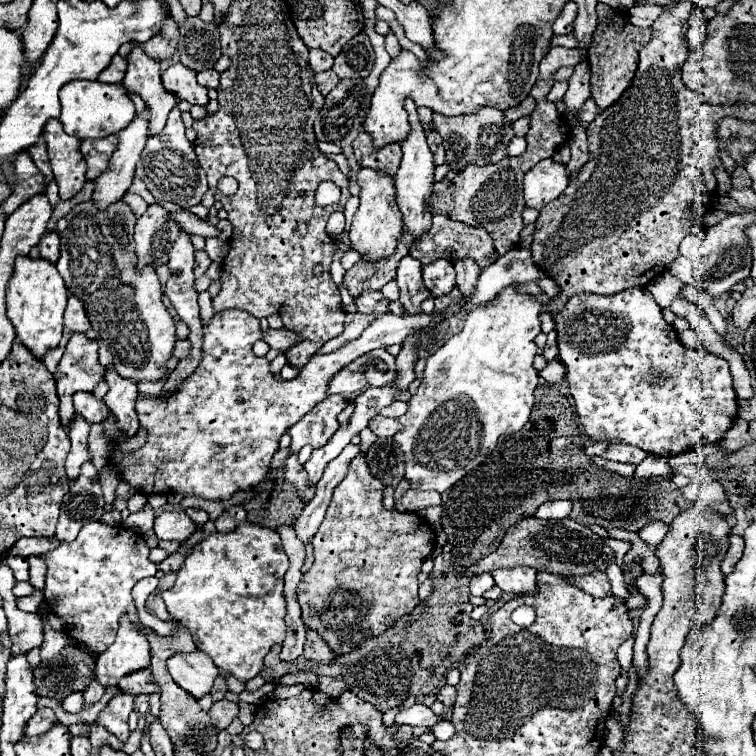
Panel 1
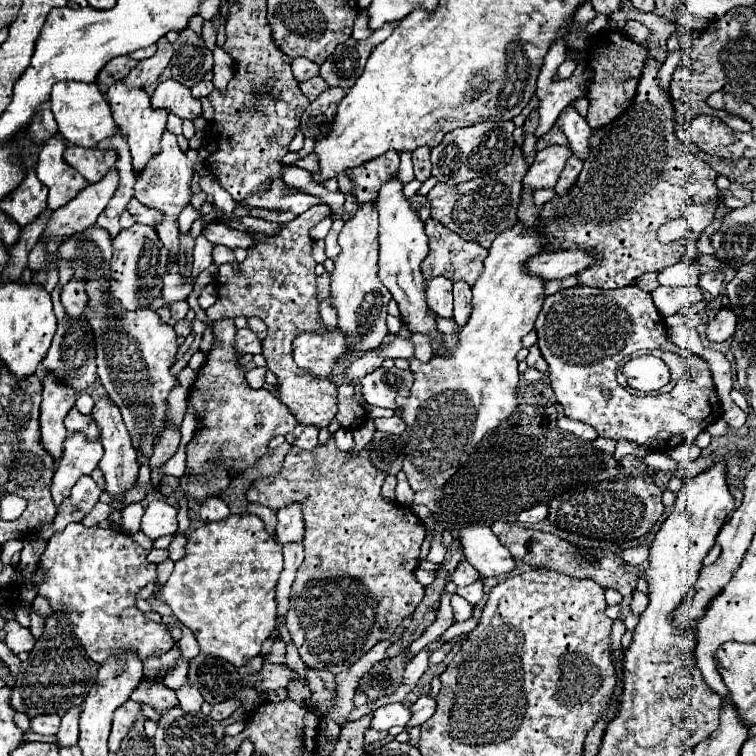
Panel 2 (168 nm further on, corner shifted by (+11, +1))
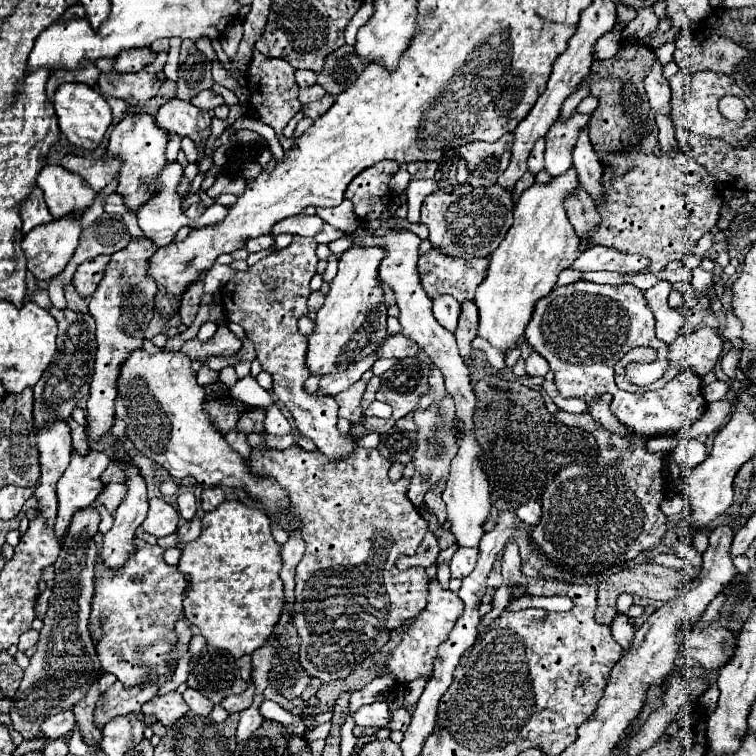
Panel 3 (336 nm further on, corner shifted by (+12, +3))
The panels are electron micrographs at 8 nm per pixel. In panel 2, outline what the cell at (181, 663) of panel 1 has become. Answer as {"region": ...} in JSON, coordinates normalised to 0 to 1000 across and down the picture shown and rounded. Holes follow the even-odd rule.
{"region":[[[242,906],[237,914],[234,914],[234,925],[237,925],[237,935],[247,943],[261,943],[266,940],[266,933],[269,933],[269,922],[263,917],[261,909],[255,906]]]}

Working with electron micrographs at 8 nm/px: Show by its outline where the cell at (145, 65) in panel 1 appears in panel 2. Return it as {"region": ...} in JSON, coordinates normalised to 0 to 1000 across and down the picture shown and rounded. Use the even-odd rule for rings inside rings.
{"region":[[[160,107],[149,110],[144,115],[142,134],[149,144],[149,157],[157,168],[157,173],[168,184],[168,192],[171,192],[171,200],[173,200],[173,208],[176,208],[176,226],[184,231],[194,221],[197,210],[202,210],[202,205],[208,205],[208,200],[213,200],[210,189],[213,189],[213,179],[218,176],[221,147],[202,144],[200,136],[197,136],[197,128],[192,126],[189,118],[171,118]]]}

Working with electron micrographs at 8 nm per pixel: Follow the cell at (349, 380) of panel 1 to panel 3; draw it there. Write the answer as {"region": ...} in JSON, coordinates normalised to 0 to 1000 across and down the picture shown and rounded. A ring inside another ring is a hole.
{"region":[[[532,440],[516,443],[497,464],[500,472],[521,472],[521,475],[534,475],[534,472],[548,472],[553,464],[553,456],[542,448],[537,448]]]}

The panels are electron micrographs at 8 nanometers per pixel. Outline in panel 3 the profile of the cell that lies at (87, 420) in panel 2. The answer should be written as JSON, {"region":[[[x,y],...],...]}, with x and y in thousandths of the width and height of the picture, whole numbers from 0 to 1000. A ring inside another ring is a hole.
{"region":[[[90,552],[87,554],[87,560],[93,562],[93,567],[95,567],[95,591],[98,591],[98,597],[101,599],[106,599],[106,602],[114,602],[119,594],[116,594],[116,575],[114,575],[114,565],[111,562],[106,562],[106,560],[101,560],[95,552]]]}

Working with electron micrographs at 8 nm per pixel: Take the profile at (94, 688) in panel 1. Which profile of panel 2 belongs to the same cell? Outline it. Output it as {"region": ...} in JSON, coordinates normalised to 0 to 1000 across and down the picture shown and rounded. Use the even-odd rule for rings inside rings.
{"region":[[[97,935],[89,940],[89,946],[81,951],[81,964],[73,972],[75,988],[97,988],[102,985],[102,972],[104,972],[104,946],[107,935]]]}

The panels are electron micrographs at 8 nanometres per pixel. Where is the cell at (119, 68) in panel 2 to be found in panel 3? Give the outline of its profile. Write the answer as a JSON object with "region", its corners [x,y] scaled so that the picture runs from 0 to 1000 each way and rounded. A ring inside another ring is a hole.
{"region":[[[175,65],[175,70],[159,70],[159,75],[153,75],[153,81],[151,81],[151,94],[156,94],[156,97],[185,94],[196,83],[201,83],[204,73],[206,70],[201,70],[198,65]]]}

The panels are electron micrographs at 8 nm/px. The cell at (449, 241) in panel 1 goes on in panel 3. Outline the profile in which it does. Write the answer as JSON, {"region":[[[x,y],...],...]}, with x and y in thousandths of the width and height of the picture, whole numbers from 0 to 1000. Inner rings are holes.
{"region":[[[569,327],[553,345],[556,369],[561,374],[561,385],[569,396],[579,390],[598,390],[608,401],[616,396],[627,396],[627,385],[640,369],[640,356],[646,353],[643,340],[606,343],[590,337],[587,329]]]}

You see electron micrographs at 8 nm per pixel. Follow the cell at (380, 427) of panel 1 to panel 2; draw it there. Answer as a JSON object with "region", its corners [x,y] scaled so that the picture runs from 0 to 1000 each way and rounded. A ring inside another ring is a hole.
{"region":[[[520,549],[517,554],[499,554],[496,565],[509,573],[533,573],[536,570],[536,560],[528,554],[528,549]]]}

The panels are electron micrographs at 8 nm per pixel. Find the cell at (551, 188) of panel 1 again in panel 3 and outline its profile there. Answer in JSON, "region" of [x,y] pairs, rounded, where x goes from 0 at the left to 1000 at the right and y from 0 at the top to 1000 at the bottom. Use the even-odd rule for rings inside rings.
{"region":[[[759,149],[751,160],[735,160],[722,179],[722,202],[720,202],[720,224],[738,234],[757,221],[757,194],[762,192],[762,171],[778,165],[780,152]]]}

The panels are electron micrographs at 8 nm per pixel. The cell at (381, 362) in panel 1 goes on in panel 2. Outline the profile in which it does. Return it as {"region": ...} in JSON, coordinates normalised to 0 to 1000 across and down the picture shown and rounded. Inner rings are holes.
{"region":[[[501,485],[480,501],[480,525],[488,536],[525,541],[522,528],[528,522],[530,525],[541,522],[544,509],[546,509],[544,488],[530,491],[525,485],[517,485],[517,488]]]}

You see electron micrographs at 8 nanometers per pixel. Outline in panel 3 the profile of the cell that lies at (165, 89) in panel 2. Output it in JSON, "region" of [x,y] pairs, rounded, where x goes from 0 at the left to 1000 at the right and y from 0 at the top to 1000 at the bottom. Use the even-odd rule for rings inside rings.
{"region":[[[222,131],[209,152],[206,152],[206,163],[220,171],[220,173],[230,173],[233,179],[243,181],[249,179],[251,184],[257,184],[257,189],[270,189],[278,179],[278,152],[270,144],[259,144],[251,134],[241,134],[241,131]]]}

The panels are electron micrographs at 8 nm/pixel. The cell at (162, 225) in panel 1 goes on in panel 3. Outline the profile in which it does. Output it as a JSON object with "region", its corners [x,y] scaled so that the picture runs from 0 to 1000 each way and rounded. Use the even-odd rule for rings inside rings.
{"region":[[[196,313],[172,316],[172,321],[161,332],[153,332],[146,340],[140,361],[127,388],[119,393],[116,409],[127,425],[127,454],[130,454],[124,475],[124,499],[119,507],[119,528],[114,536],[119,581],[138,578],[143,567],[151,562],[151,528],[153,528],[153,501],[156,501],[159,478],[164,478],[164,472],[169,472],[175,462],[188,459],[190,438],[201,422],[209,377],[196,364],[196,348],[206,332],[209,327]]]}

